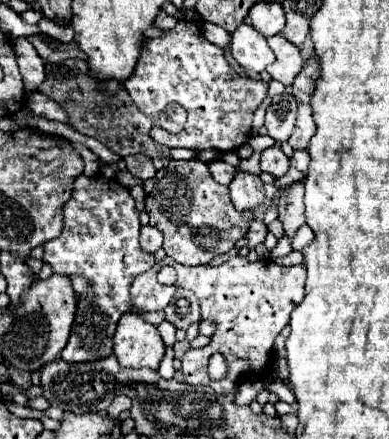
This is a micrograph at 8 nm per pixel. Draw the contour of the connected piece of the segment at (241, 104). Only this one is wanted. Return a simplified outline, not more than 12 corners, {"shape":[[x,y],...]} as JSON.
{"shape":[[188,21],[146,41],[124,87],[166,147],[238,149],[268,91]]}

